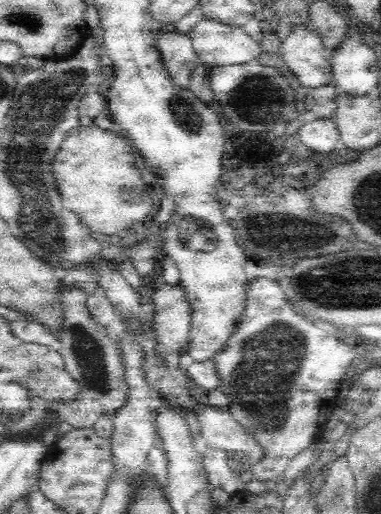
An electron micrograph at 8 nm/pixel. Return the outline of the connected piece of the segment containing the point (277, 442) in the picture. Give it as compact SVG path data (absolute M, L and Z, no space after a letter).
M274 275L249 281L246 305L238 320L238 329L213 359L218 372L218 389L230 402L226 409L232 418L253 433L254 439L263 449L263 458L252 467L255 479L274 481L277 485L284 481L284 471L290 461L312 443L316 443L325 426L335 417L333 400L338 395L344 373L357 356L346 341L334 339L328 333L326 341L312 341L320 335L320 329L312 323L306 325L306 319L294 311L295 307L284 295Z

